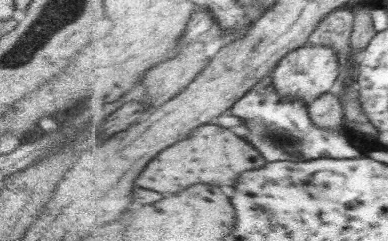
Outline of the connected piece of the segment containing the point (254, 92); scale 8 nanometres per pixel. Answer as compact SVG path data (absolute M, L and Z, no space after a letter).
M273 76L263 79L257 87L247 90L230 111L250 129L250 142L270 163L300 162L315 158L361 158L363 152L353 146L349 134L321 128L312 117L310 104L299 97L280 95Z

